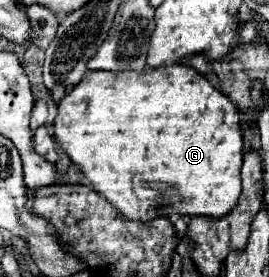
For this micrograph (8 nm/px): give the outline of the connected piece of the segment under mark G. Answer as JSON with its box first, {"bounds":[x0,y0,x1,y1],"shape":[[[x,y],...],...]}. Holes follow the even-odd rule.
{"bounds":[53,65,243,223],"shape":[[[163,65],[145,73],[87,71],[83,81],[73,85],[73,89],[67,89],[65,97],[57,103],[53,137],[69,159],[81,169],[91,187],[131,221],[147,223],[155,217],[171,213],[223,217],[237,205],[243,163],[239,109],[193,67]],[[141,181],[167,182],[183,193],[185,201],[171,205],[171,195],[153,189],[149,189],[151,197],[141,201],[135,197],[135,187]]]}

